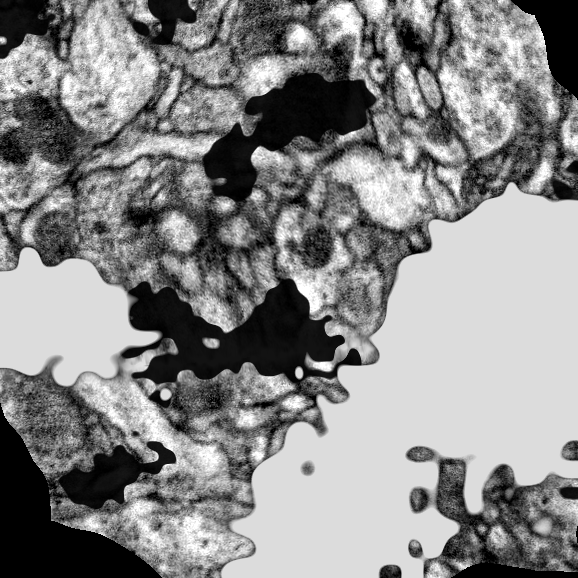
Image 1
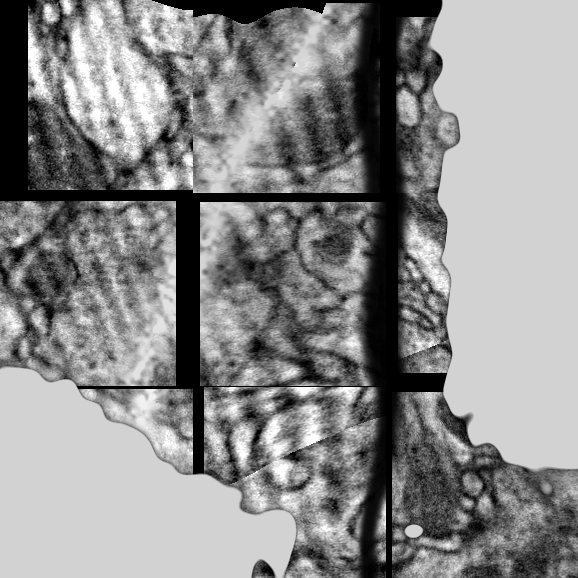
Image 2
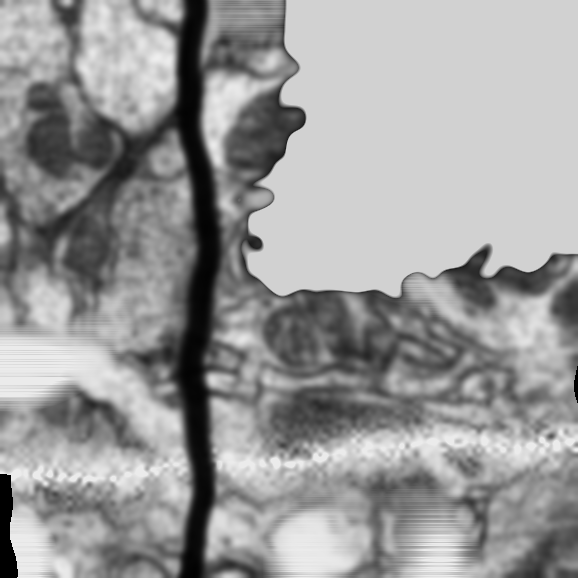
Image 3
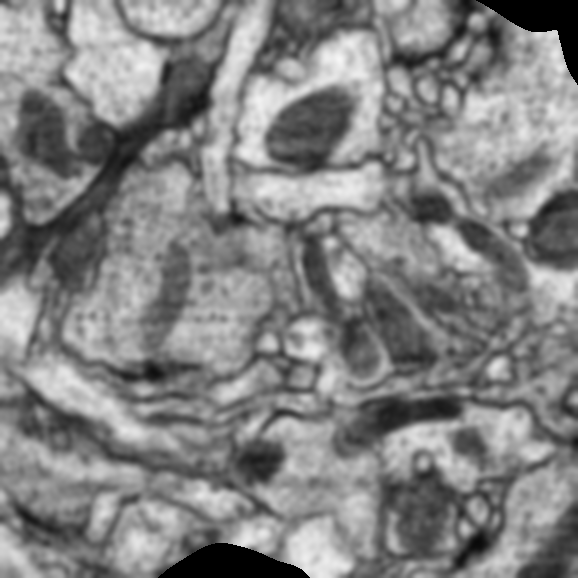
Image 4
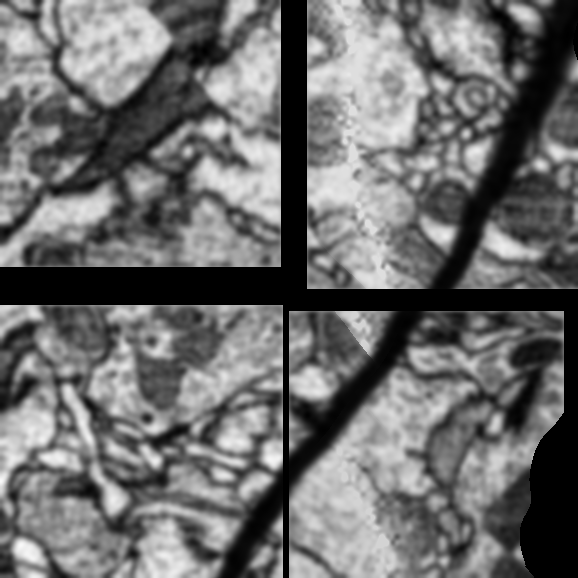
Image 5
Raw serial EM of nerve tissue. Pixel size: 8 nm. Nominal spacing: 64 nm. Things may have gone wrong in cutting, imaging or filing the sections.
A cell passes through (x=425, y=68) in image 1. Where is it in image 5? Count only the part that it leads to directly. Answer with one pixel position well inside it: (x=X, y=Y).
(x=494, y=118)

